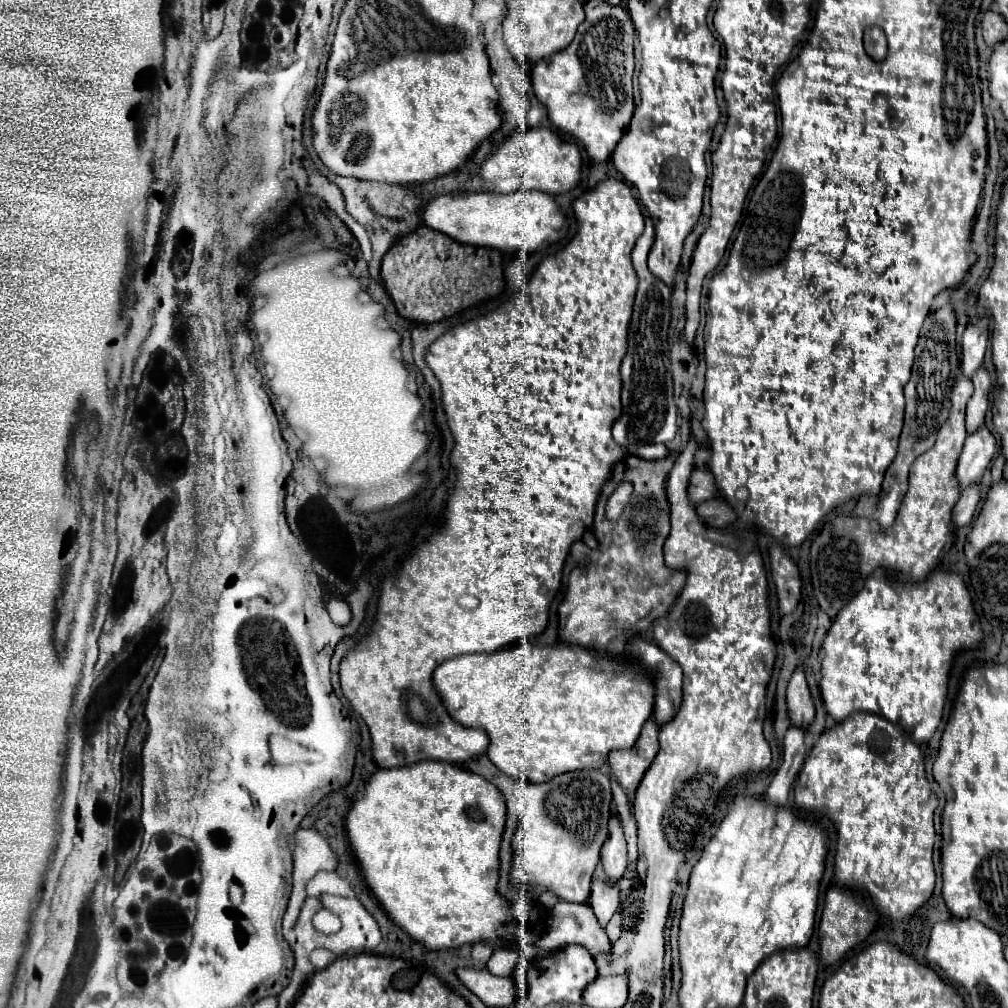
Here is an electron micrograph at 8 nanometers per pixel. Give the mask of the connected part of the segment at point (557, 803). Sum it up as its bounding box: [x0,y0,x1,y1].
[511,769,613,901]

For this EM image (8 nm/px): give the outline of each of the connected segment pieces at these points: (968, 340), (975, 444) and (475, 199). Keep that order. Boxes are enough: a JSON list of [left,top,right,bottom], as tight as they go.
[[961,319,987,377],[955,427,995,489],[421,191,567,253]]

